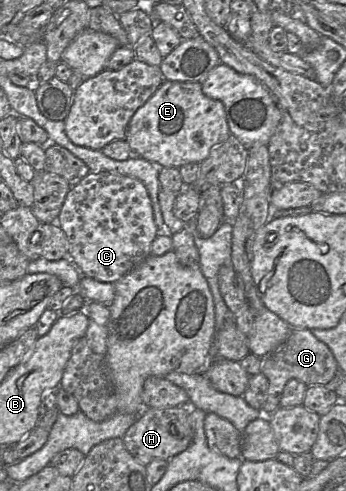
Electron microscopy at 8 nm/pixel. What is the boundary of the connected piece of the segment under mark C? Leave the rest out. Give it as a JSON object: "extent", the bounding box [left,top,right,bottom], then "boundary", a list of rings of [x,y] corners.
{"extent":[57,172,159,283],"boundary":[[[110,172],[89,173],[68,192],[57,224],[69,242],[69,256],[82,275],[115,283],[151,255],[152,243],[159,234],[149,192],[138,179]]]}

